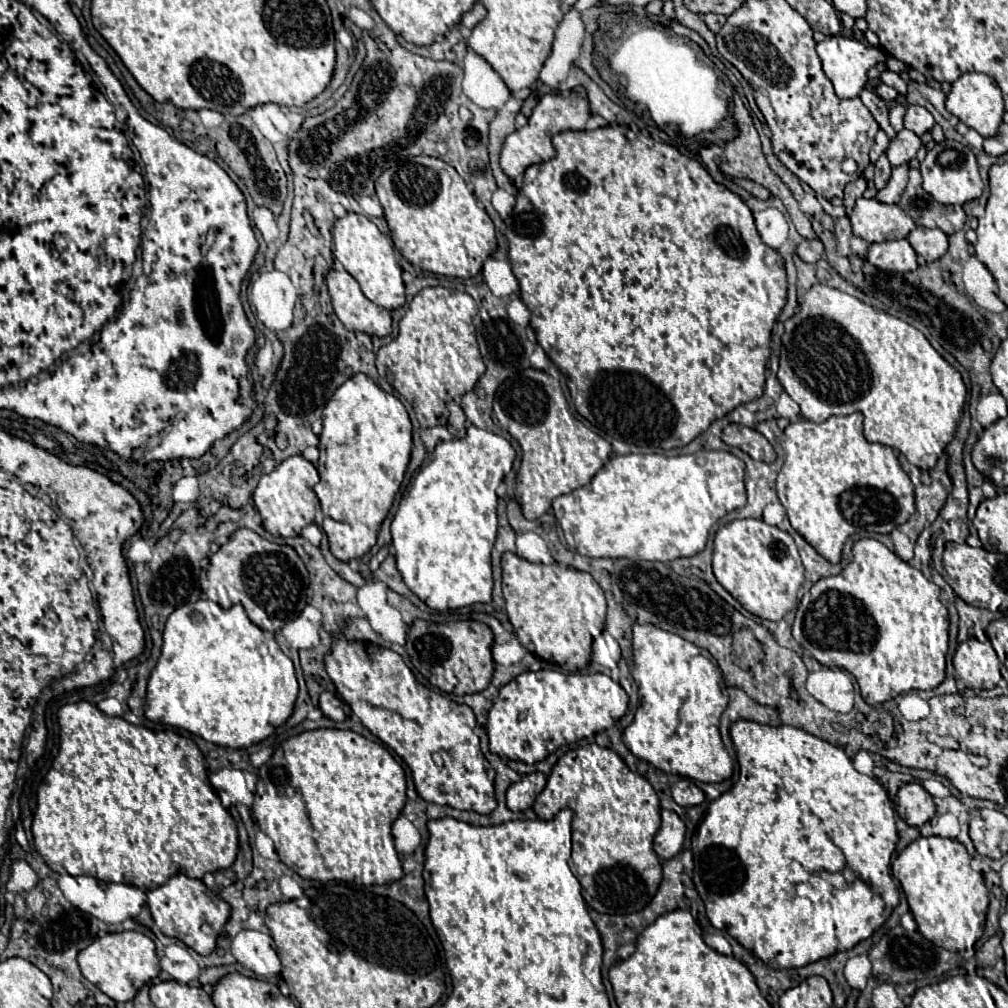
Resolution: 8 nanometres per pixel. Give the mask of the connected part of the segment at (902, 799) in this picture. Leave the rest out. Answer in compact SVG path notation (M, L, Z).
M906 783L898 789L898 815L912 827L920 827L936 815L932 795L920 783Z

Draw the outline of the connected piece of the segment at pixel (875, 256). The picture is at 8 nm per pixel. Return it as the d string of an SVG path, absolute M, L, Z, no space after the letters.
M906 239L900 241L882 241L870 245L866 261L882 271L914 271L918 267L916 253Z

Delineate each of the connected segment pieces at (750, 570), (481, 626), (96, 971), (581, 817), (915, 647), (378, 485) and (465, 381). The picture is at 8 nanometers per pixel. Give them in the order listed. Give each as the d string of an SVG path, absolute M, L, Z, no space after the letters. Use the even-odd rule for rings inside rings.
M762 519L732 521L716 533L712 570L716 579L718 579L718 583L746 611L750 611L750 613L754 613L762 619L770 619L770 621L780 621L792 607L796 607L796 603L798 603L796 595L798 595L798 589L804 583L804 569L802 569L802 561L800 561L794 539L786 531L780 531L778 527L766 525Z
M414 621L406 637L406 651L418 671L428 677L434 687L456 695L480 693L490 685L494 673L494 659L490 649L492 631L486 623L480 621L454 621L444 625Z
M140 931L108 933L78 953L82 975L114 1001L130 1001L136 991L160 973L160 961L150 937Z
M592 743L586 747L570 749L558 759L544 791L536 797L532 809L540 819L550 819L564 807L574 811L570 869L582 885L582 897L588 907L600 913L616 915L642 911L652 901L662 881L660 859L652 849L654 833L660 827L660 801L652 785L642 775L630 771L618 753Z
M860 539L860 541L856 541L852 553L854 553L854 559L848 563L848 567L840 575L824 577L822 581L816 581L812 585L812 589L802 597L802 601L798 605L798 611L796 611L794 625L792 625L794 639L802 645L806 655L818 659L822 665L850 671L856 677L858 685L860 685L862 699L866 703L870 703L870 705L890 701L890 699L898 697L900 693L906 693L906 691L912 691L912 689L934 689L934 687L938 687L942 683L942 679L944 679L944 665L946 665L946 651L948 651L948 611L940 603L940 587L930 583L918 569L914 569L912 565L902 561L896 553L892 553L888 547L884 547L876 539Z
M356 373L344 385L340 385L326 403L322 411L322 425L324 429L320 433L320 445L318 445L320 481L313 488L324 512L322 529L328 535L330 551L336 559L340 561L360 559L376 543L380 523L388 515L394 497L400 489L400 483L404 479L404 471L408 467L412 449L410 417L398 397L382 391L368 375Z
M426 287L412 299L406 315L400 319L398 337L392 339L388 345L382 345L380 351L376 353L375 364L379 376L386 378L388 383L414 407L416 419L422 429L446 425L448 419L446 401L453 400L459 403L462 395L472 391L482 373L486 371L474 335L472 319L476 313L478 313L476 303L468 293L460 293L456 289L446 287Z

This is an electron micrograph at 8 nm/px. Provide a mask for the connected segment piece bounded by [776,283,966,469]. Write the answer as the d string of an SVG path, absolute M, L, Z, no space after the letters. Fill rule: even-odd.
M816 283L804 295L804 301L800 303L798 309L800 311L796 311L784 323L782 349L780 349L780 367L778 367L776 377L778 377L780 385L782 385L782 389L800 405L802 417L808 419L808 421L814 421L814 423L822 423L822 421L826 421L832 415L850 415L854 411L862 411L864 413L864 437L866 437L866 441L870 441L870 443L882 443L882 445L888 445L892 449L898 449L902 455L906 455L906 459L912 465L918 465L920 469L932 469L934 467L934 461L938 461L938 457L942 455L942 451L946 447L946 441L950 441L950 437L954 437L956 425L960 421L962 405L966 401L966 387L962 383L960 373L938 355L938 351L928 343L928 339L916 327L912 327L912 325L904 323L902 319L892 317L892 315L888 315L884 311L878 311L878 309L874 309L874 307L858 301L856 297L852 297L848 293L838 291L838 289L832 289L832 287L826 287L826 285Z

